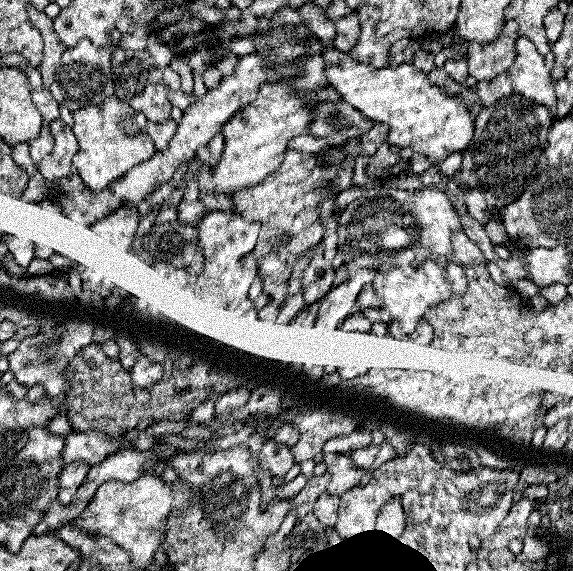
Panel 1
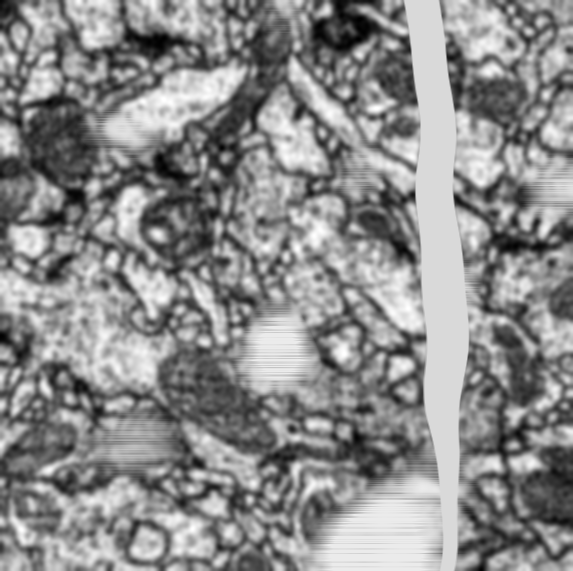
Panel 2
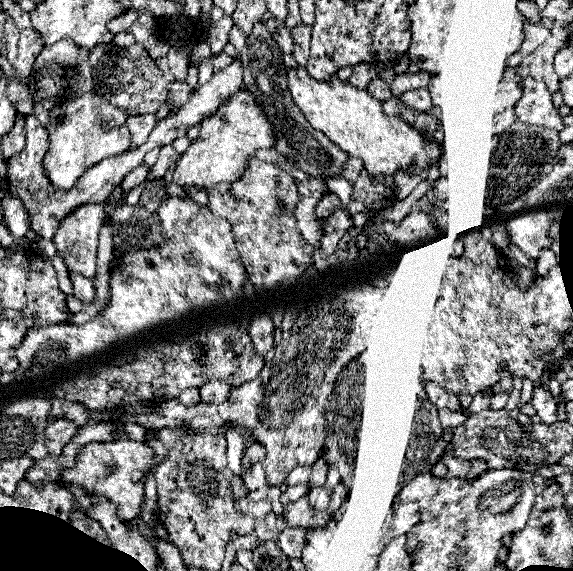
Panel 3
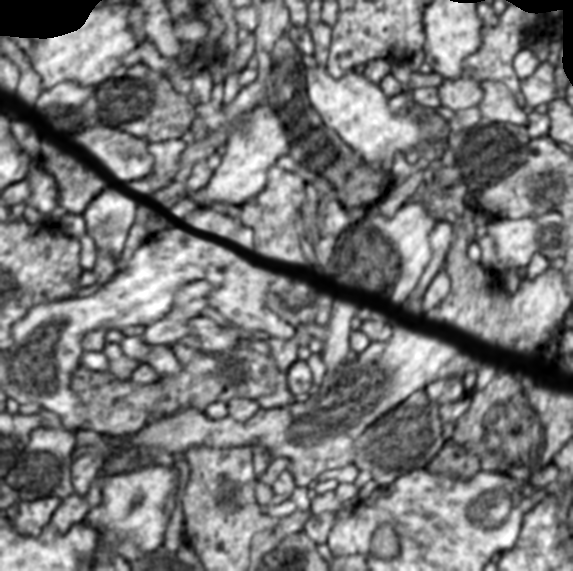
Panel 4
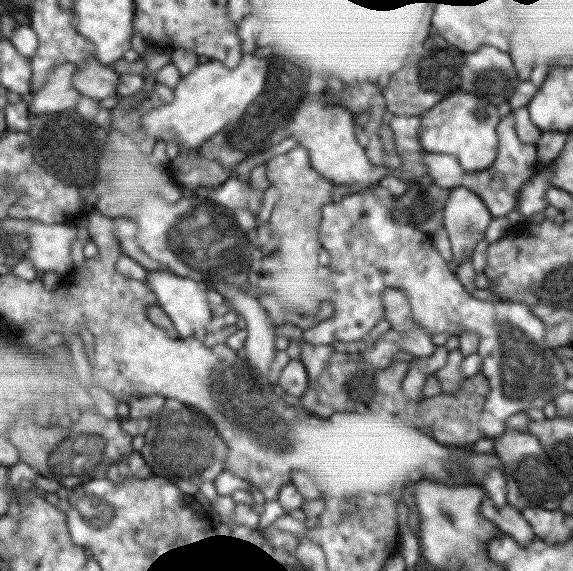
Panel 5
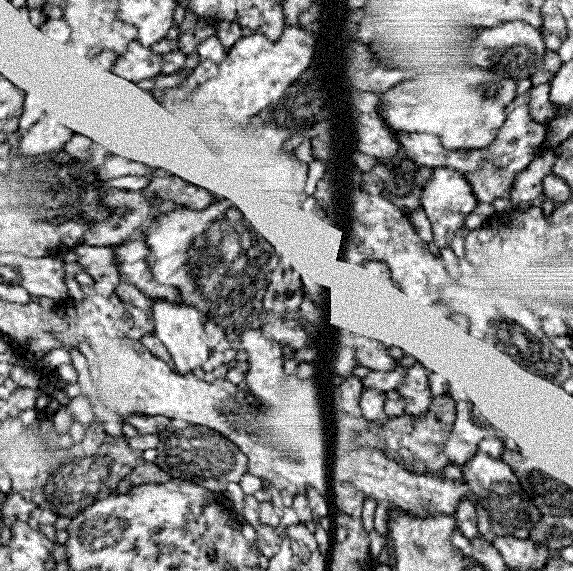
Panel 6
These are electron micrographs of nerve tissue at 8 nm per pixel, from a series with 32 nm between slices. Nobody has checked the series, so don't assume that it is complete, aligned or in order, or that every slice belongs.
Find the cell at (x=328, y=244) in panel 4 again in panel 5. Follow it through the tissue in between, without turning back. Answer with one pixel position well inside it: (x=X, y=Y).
(x=247, y=221)

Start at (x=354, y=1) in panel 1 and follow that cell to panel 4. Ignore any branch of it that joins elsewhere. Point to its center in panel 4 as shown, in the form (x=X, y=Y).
(x=329, y=8)

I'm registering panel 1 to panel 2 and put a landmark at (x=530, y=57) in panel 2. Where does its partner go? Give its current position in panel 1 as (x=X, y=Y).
(x=50, y=36)

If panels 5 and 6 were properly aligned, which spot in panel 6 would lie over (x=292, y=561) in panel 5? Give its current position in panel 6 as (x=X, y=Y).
(x=305, y=570)

